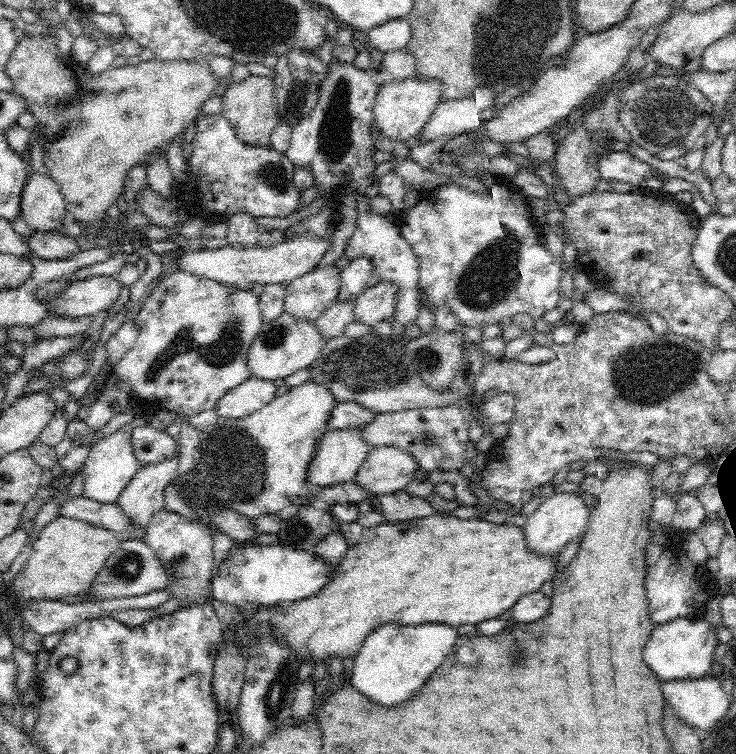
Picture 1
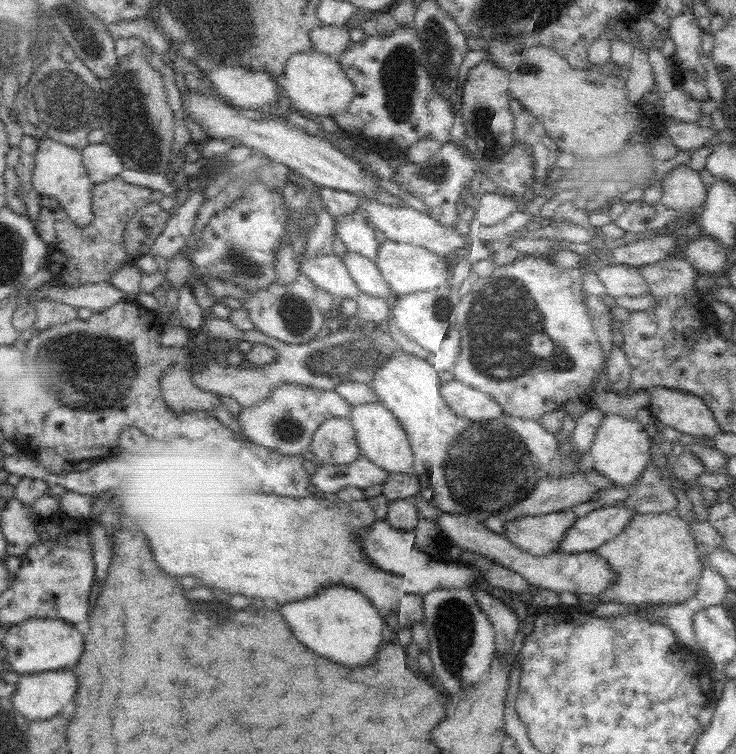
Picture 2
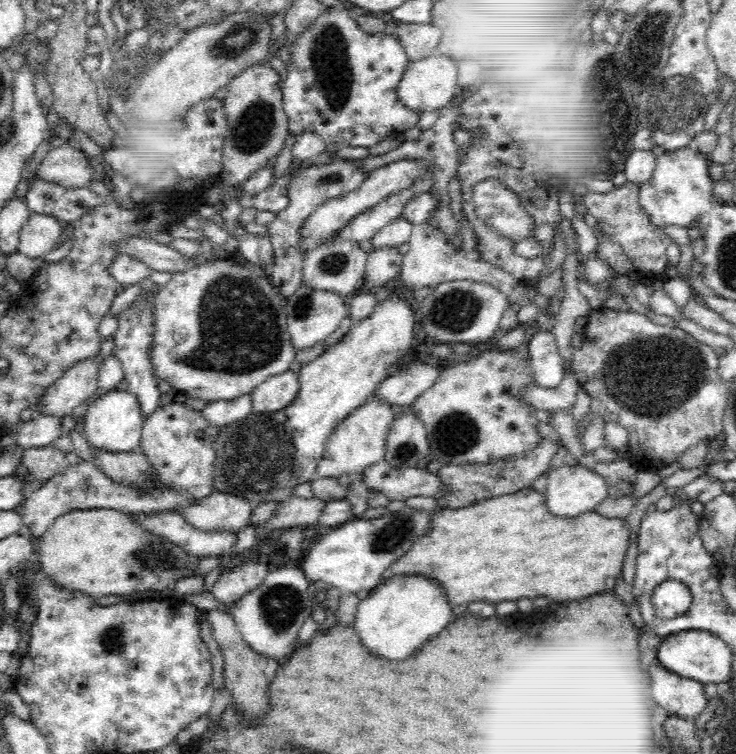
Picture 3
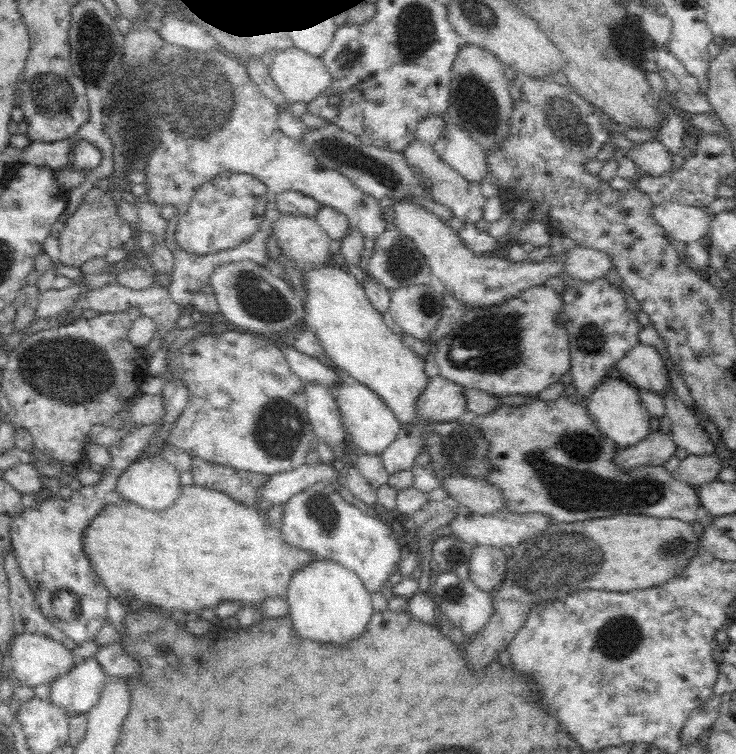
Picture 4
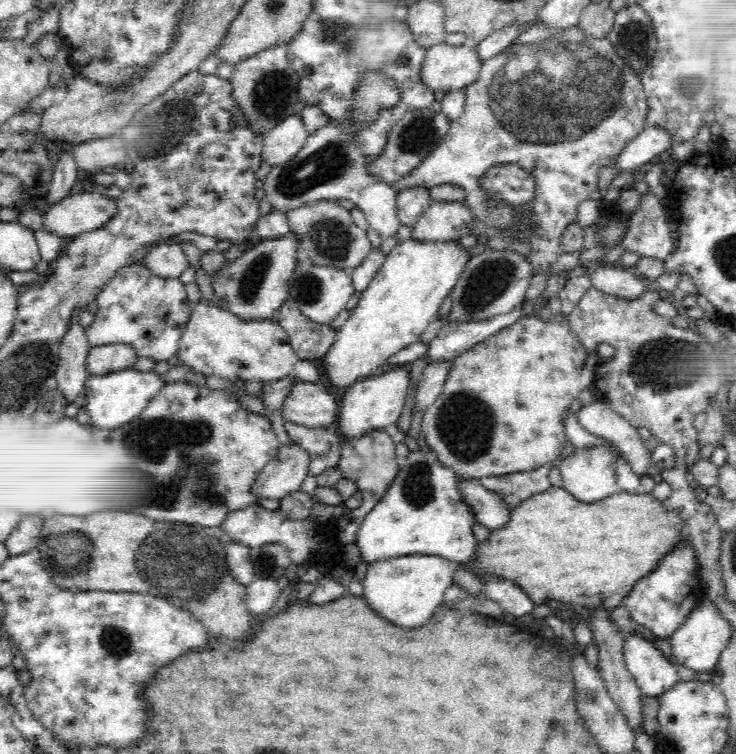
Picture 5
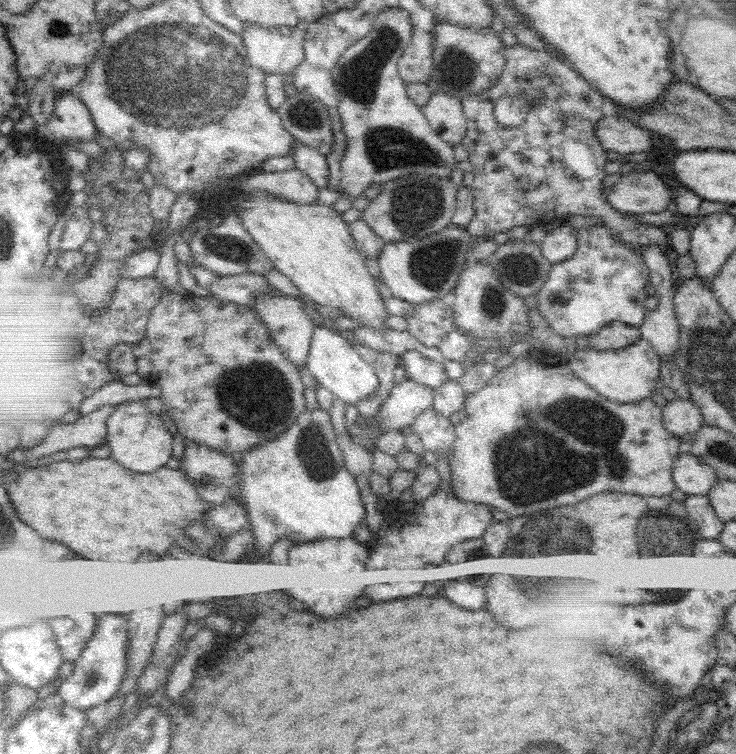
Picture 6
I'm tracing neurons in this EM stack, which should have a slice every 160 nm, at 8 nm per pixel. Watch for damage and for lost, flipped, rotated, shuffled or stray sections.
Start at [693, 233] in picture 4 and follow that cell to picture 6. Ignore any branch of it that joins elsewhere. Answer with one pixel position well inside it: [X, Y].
[643, 192]

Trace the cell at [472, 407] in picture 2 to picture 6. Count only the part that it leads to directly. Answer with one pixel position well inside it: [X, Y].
[408, 401]

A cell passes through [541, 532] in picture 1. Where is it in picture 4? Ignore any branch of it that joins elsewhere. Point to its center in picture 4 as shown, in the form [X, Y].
[152, 483]

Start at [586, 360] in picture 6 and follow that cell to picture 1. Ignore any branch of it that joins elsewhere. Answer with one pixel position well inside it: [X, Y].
[110, 469]

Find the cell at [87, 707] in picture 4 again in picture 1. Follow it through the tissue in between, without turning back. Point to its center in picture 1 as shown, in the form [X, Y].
[702, 704]

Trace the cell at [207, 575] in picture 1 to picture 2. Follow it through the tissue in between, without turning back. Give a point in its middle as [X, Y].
[537, 535]

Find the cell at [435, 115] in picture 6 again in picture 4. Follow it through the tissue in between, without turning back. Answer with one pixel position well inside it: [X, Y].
[455, 146]

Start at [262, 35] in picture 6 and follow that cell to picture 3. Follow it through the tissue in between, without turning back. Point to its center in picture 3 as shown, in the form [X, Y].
[429, 84]

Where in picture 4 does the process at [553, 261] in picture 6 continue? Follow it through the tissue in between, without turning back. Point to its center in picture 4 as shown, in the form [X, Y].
[586, 265]

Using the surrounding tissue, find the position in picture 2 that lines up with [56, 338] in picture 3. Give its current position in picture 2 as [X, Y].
[677, 346]

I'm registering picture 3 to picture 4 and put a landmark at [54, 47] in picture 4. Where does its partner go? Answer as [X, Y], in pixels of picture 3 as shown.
[680, 49]

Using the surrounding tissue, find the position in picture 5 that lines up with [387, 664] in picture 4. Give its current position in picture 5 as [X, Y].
[344, 659]

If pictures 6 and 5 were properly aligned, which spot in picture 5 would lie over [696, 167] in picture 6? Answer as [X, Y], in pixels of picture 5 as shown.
[39, 182]

